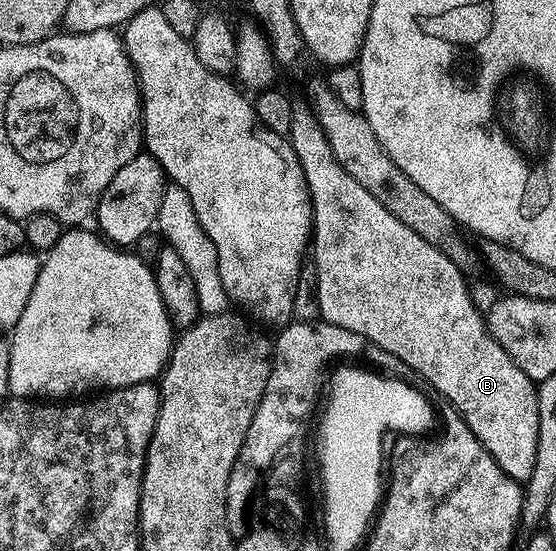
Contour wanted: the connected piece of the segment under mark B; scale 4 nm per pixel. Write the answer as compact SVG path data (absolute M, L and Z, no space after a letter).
M308 104L296 106L287 140L291 143L297 158L301 160L303 175L307 179L307 191L313 204L311 260L317 265L320 320L326 321L328 325L343 327L347 331L355 331L355 335L363 335L366 343L377 345L383 351L395 355L395 359L399 359L406 370L408 368L414 369L435 392L445 396L444 400L453 406L456 413L467 423L467 427L471 427L475 439L479 439L479 443L489 452L491 459L495 459L495 463L499 463L499 467L509 478L518 483L524 483L527 479L531 479L531 470L535 467L535 447L539 443L537 385L523 371L519 371L519 367L513 362L511 355L507 355L507 351L503 351L503 347L499 347L497 340L489 334L486 314L481 313L475 307L469 294L470 282L467 280L466 274L462 273L459 267L455 267L455 263L451 263L451 259L447 259L447 255L443 255L443 251L431 247L431 243L427 243L427 239L415 235L415 231L411 231L411 227L399 223L399 219L395 219L395 215L391 215L391 211L387 211L387 207L383 207L383 203L379 203L379 199L375 199L375 195L370 195L360 183L355 183L355 179L351 179L351 175L347 175L347 171L343 171L343 167L339 167L339 159L335 159L335 155L331 151L331 143L327 143L327 135L323 135L323 129L319 127L319 123Z

